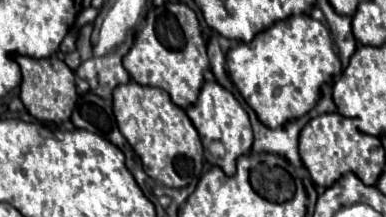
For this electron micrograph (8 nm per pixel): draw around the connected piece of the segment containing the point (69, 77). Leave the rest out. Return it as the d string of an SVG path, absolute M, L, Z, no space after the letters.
M19 57L17 59L23 83L21 83L21 101L25 109L39 121L45 123L63 123L71 117L71 111L77 101L77 89L75 89L75 73L59 59L59 57L47 57L47 59L31 59L31 57Z

